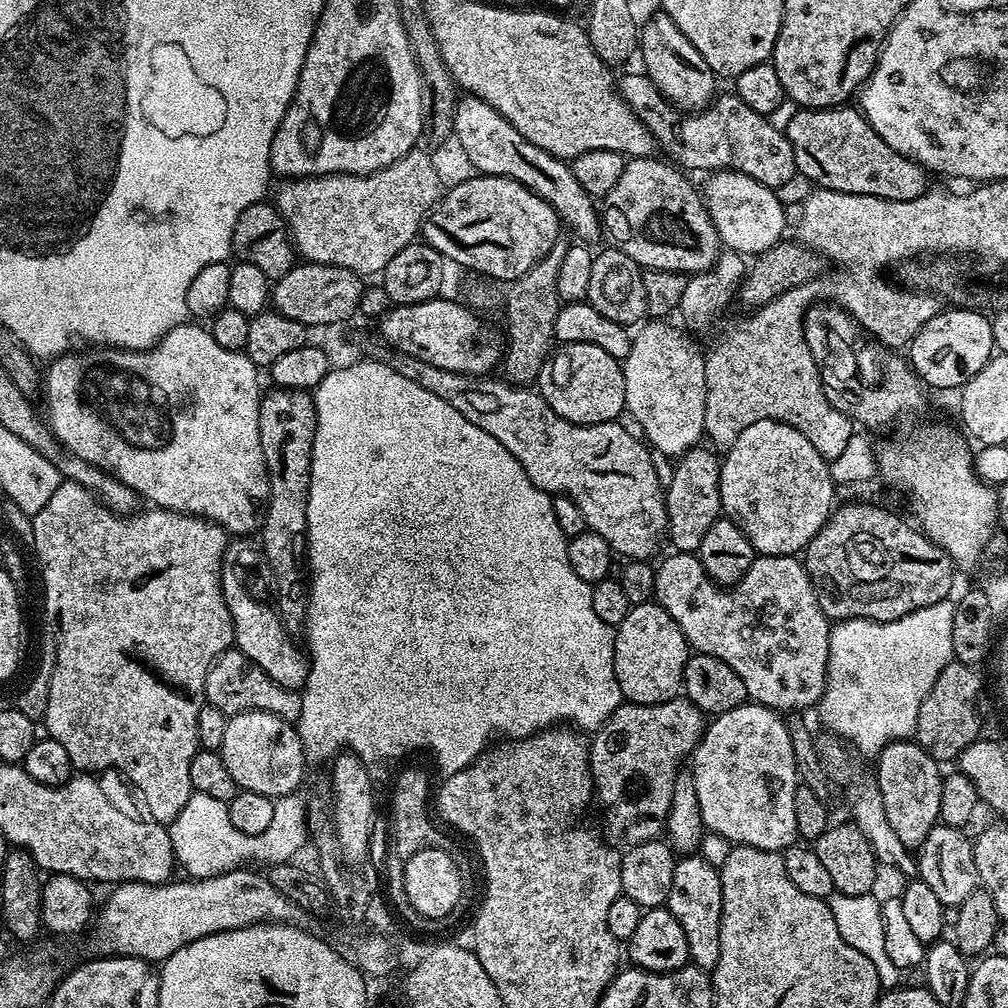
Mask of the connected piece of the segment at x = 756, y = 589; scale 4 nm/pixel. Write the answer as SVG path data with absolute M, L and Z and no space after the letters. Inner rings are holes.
M673 551L671 555L655 565L654 600L663 606L670 618L674 618L674 622L678 622L689 645L699 654L722 658L722 662L746 682L748 695L755 703L780 714L796 714L799 708L815 709L824 693L828 673L830 621L818 606L803 563L796 556L757 555L750 570L746 570L737 584L718 586L706 574L699 555L679 551Z

